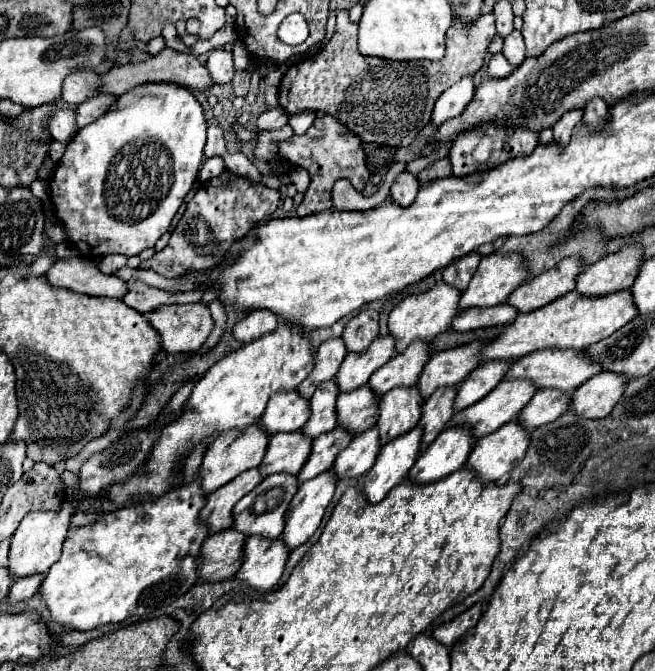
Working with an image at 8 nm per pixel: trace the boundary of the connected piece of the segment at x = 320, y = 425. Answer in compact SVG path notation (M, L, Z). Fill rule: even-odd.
M333 379L325 381L317 387L317 391L313 393L313 397L309 401L311 417L301 429L301 433L305 437L317 439L319 435L323 435L327 431L333 431L337 427L337 413L335 413L337 395L339 395L339 391L337 391L337 385L335 385Z

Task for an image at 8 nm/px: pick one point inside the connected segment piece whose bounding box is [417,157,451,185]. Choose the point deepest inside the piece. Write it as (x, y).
(440, 169)

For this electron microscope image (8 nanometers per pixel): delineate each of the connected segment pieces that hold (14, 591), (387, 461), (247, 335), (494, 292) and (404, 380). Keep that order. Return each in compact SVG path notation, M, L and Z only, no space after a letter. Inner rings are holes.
M33 575L33 577L25 577L25 579L17 579L11 589L9 589L9 595L7 595L7 605L13 607L17 605L19 601L25 601L25 599L31 599L39 585L41 585L41 579L43 575Z
M419 427L393 439L381 447L375 465L361 477L361 493L369 503L379 503L397 483L401 483L407 471L419 457Z
M251 311L249 315L245 315L235 327L233 327L233 337L239 343L251 343L255 339L259 339L265 333L275 331L279 325L277 317L269 311Z
M517 253L483 257L467 291L461 295L459 313L471 307L493 307L505 303L507 297L527 279L525 263Z
M413 343L405 353L395 355L383 367L379 367L371 379L369 387L377 397L383 397L387 391L395 387L413 387L427 363L429 343Z

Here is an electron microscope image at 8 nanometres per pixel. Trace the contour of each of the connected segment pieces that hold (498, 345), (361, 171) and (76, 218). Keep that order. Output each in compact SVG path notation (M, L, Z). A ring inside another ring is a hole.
M571 291L553 303L533 311L521 313L515 323L505 327L499 337L481 347L481 361L497 359L517 359L539 349L585 349L591 343L601 341L603 337L615 333L621 325L629 323L637 315L637 309L631 299L631 291L619 291L613 295L587 299L577 291Z
M331 115L315 119L315 123L307 129L307 133L293 135L291 139L279 143L279 155L287 163L291 163L291 165L307 169L309 175L311 175L311 183L309 183L309 187L305 191L303 203L295 209L299 217L331 209L333 207L333 203L331 203L331 189L333 189L337 179L345 177L345 179L353 181L357 191L363 191L367 181L369 181L369 177L371 177L369 169L365 165L365 155L363 155L363 147L361 147L359 137L353 135L351 131L347 131Z
M147 83L141 87L135 87L127 93L123 93L117 103L111 107L109 113L101 115L101 119L93 121L91 125L83 127L77 131L77 135L69 141L65 155L59 161L59 167L53 175L53 179L49 181L49 189L51 189L51 201L55 207L55 215L57 219L63 223L65 229L65 239L69 243L73 243L81 255L85 257L105 257L105 255L113 255L113 253L121 253L127 257L139 255L143 249L153 247L157 243L157 239L169 229L169 223L173 219L173 215L177 213L177 209L181 207L185 195L189 193L189 189L193 187L193 181L199 175L199 169L203 165L203 147L205 147L205 131L207 131L207 121L203 115L203 107L201 103L191 95L191 91L183 85L173 85L173 83Z

